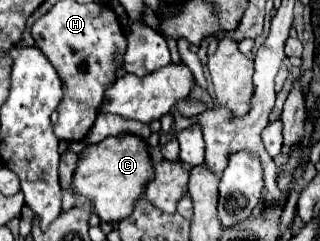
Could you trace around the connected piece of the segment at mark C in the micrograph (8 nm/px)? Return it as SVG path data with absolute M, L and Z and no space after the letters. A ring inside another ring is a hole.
M120 134L90 144L80 152L72 188L78 196L92 200L92 210L102 222L120 222L130 214L130 208L134 208L134 202L144 194L144 186L152 178L154 166L146 140L136 134Z

